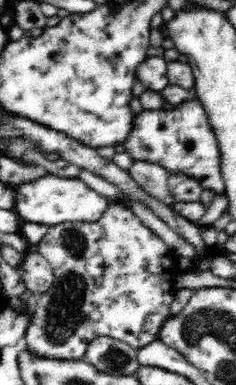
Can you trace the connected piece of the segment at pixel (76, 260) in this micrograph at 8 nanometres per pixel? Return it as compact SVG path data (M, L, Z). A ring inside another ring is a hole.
M122 201L109 205L108 209L92 224L63 221L52 225L36 245L37 252L52 266L54 281L36 301L35 311L25 331L26 350L32 355L41 359L80 361L91 341L99 337L110 337L138 349L158 340L164 322L172 315L170 303L177 293L172 287L180 271L177 255Z

